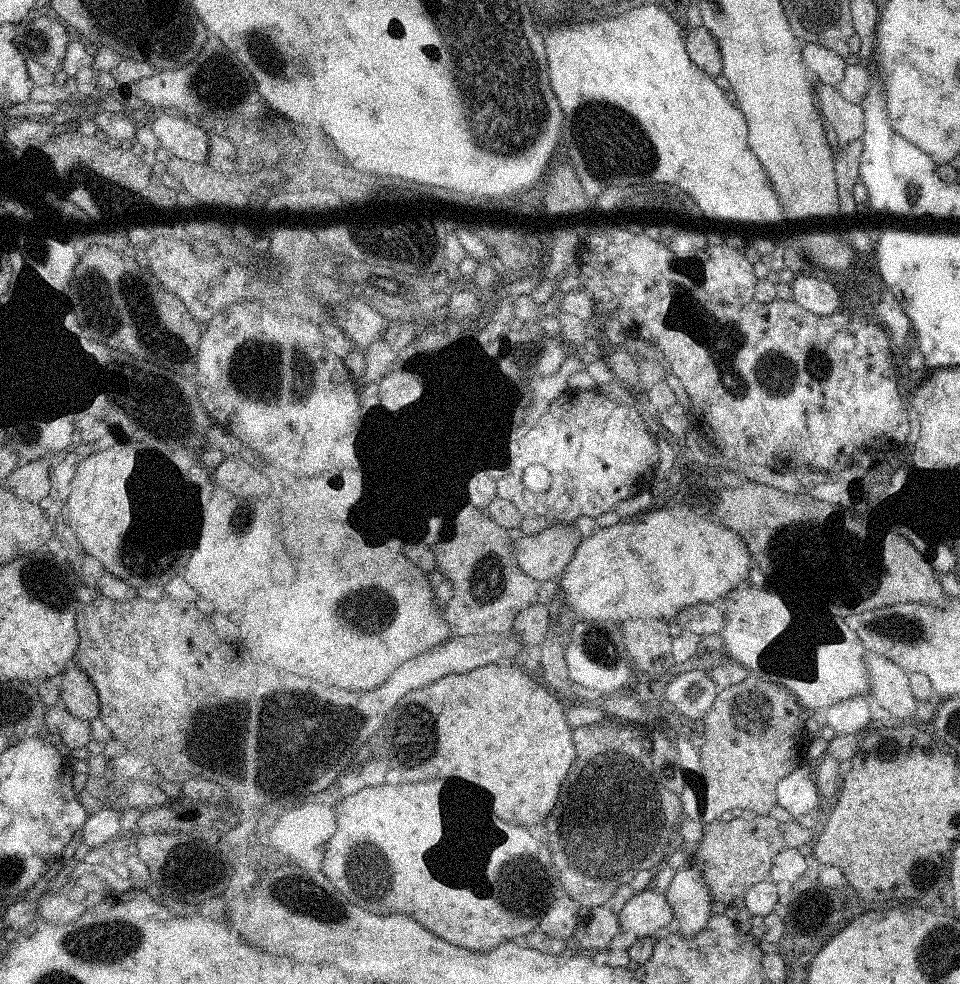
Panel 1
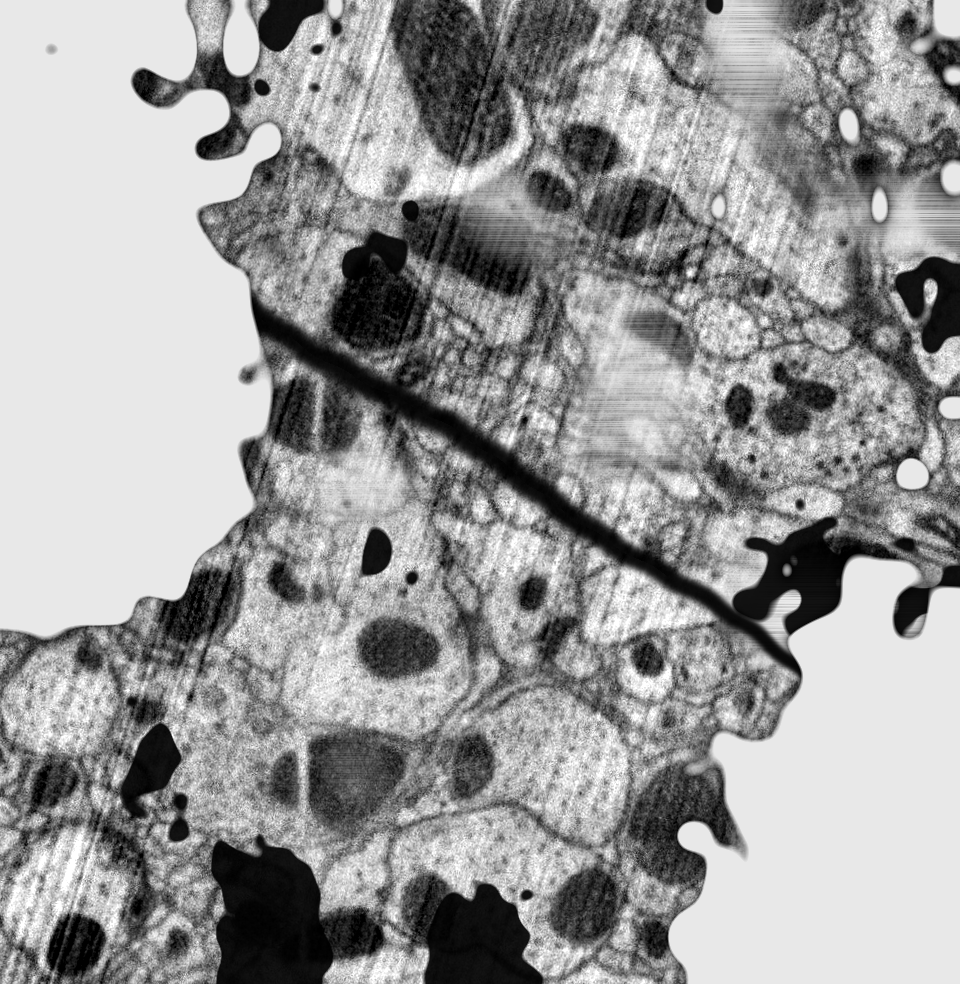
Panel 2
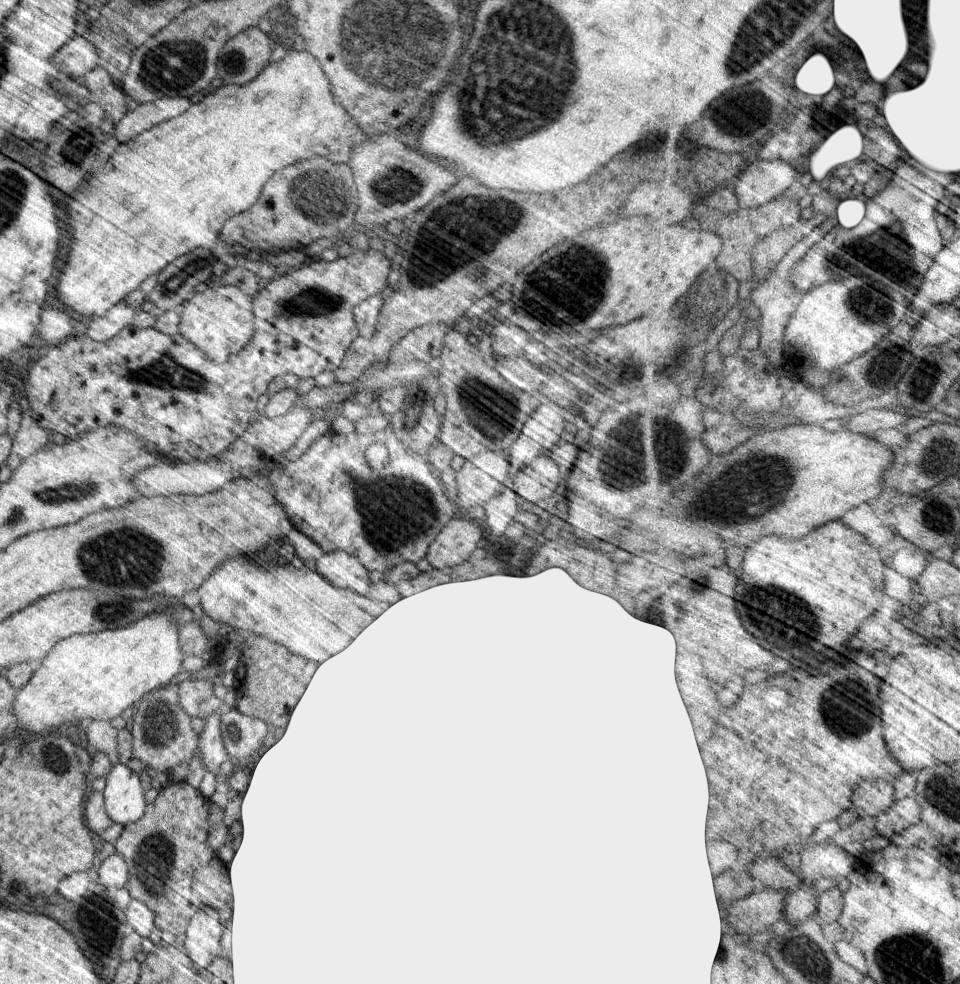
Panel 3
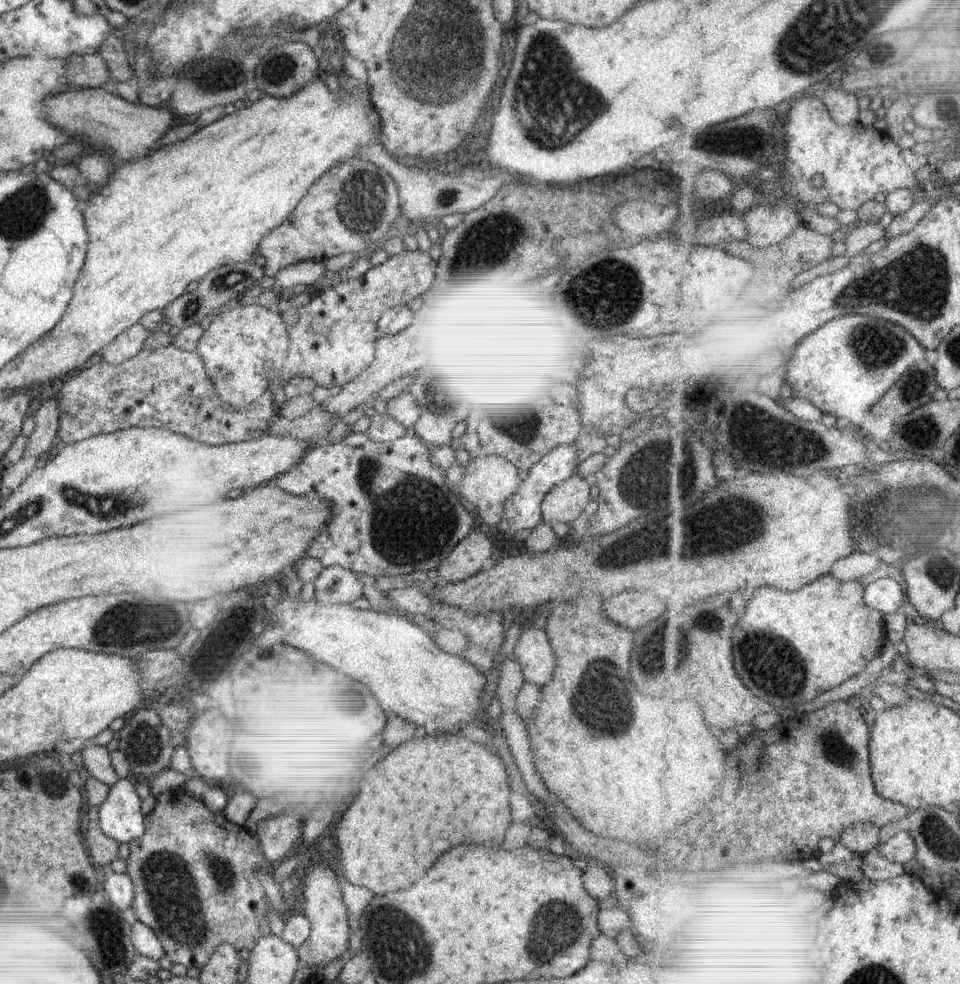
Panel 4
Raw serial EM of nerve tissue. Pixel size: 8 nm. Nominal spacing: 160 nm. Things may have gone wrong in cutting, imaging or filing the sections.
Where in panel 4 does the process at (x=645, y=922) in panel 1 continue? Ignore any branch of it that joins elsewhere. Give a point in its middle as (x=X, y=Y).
(x=271, y=963)

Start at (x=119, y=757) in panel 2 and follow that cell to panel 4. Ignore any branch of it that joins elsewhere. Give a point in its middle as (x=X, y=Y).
(x=861, y=838)

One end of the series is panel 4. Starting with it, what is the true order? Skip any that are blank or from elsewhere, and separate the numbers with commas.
4, 3, 2, 1

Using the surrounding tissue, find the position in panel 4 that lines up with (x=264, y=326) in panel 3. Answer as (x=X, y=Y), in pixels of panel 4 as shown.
(x=289, y=341)

